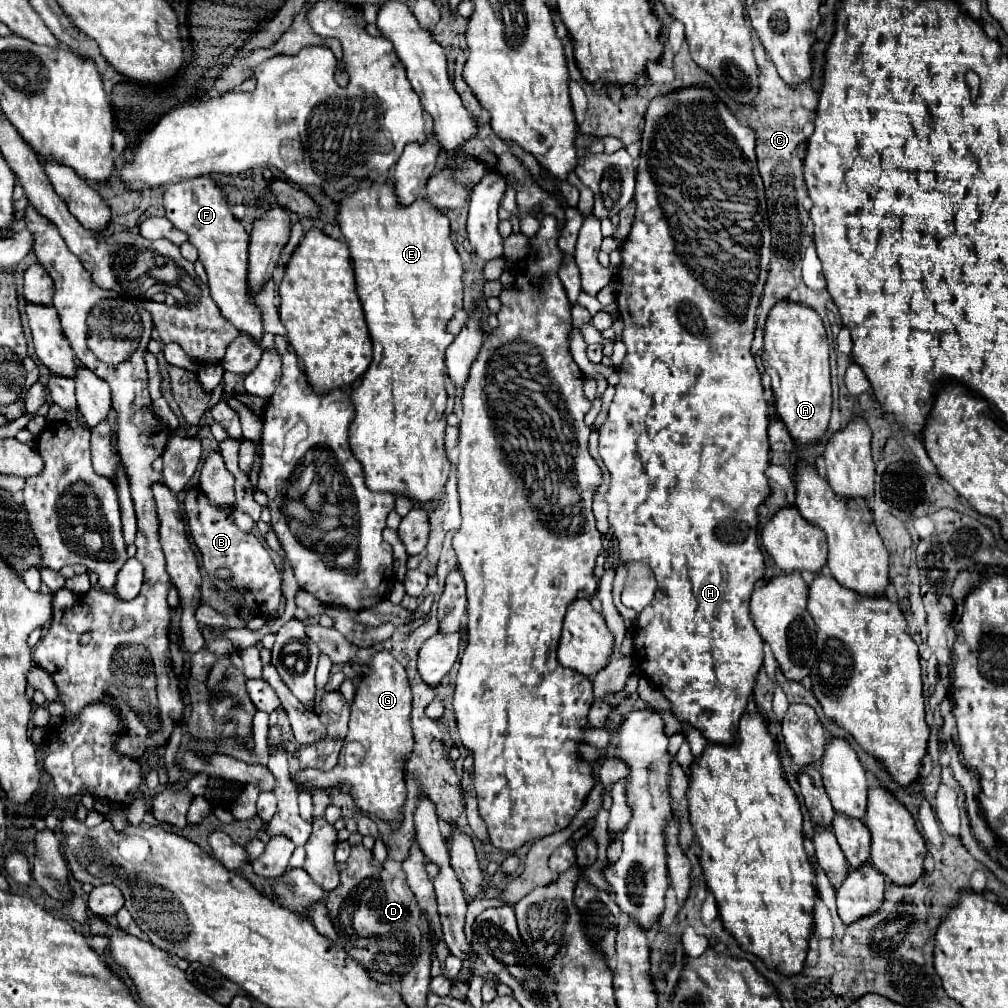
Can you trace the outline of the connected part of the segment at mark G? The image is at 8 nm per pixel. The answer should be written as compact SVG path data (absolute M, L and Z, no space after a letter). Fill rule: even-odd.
M377 652L373 656L371 674L359 682L355 700L351 704L349 730L337 766L329 772L317 772L315 768L301 770L297 774L301 788L339 788L347 784L349 794L359 810L389 824L401 824L401 810L407 800L405 762L413 752L413 732L409 722L411 700L413 696L405 668L389 652Z

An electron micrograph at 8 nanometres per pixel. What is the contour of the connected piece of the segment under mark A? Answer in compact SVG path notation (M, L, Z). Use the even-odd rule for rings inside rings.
M777 302L765 324L763 368L771 376L777 416L789 436L799 446L817 444L831 418L831 376L829 376L829 342L819 316L801 304Z

